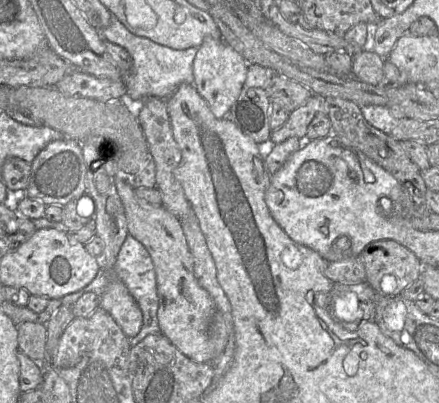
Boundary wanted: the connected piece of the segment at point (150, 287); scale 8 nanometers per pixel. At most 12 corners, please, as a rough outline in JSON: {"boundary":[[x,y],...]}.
{"boundary":[[130,234],[113,273],[125,284],[143,315],[132,347],[160,334],[154,264]]}

